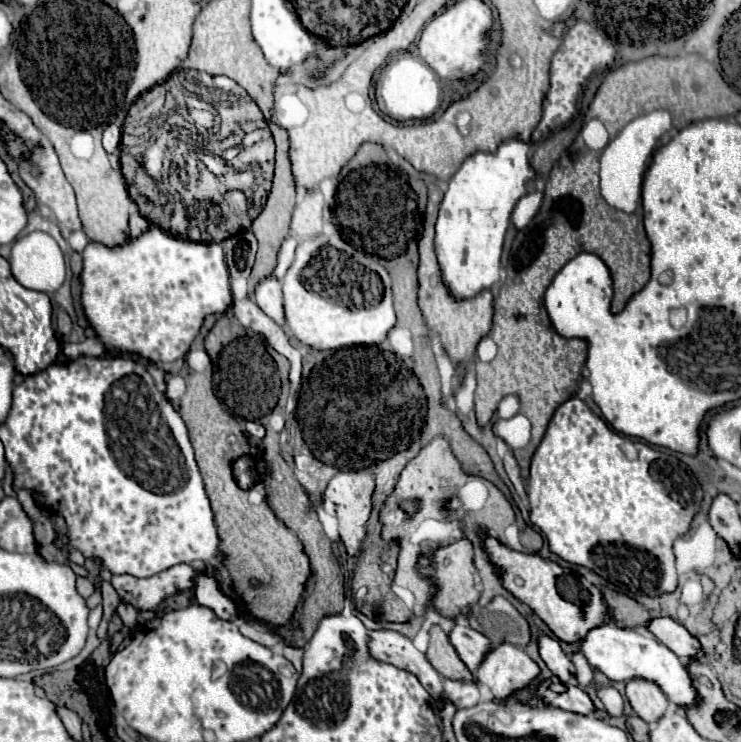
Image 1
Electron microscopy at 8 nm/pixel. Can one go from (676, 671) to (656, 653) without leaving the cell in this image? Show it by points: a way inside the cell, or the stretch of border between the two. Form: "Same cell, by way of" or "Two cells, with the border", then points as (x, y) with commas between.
Same cell, by way of (673, 667)

